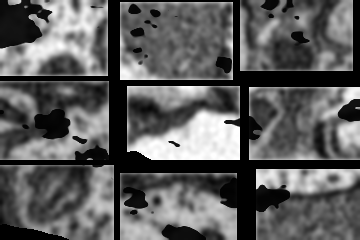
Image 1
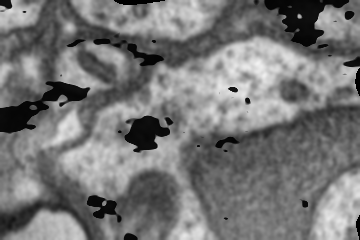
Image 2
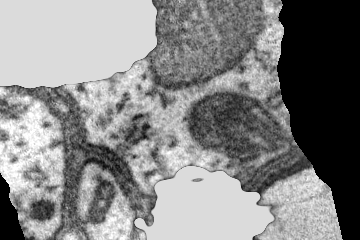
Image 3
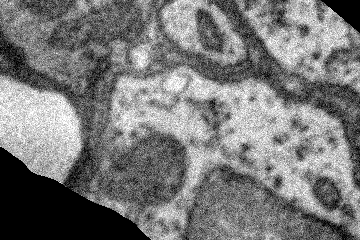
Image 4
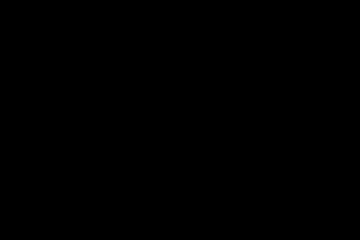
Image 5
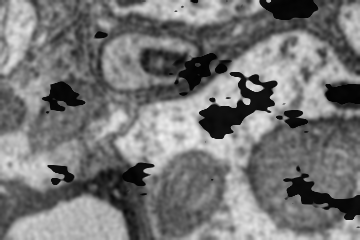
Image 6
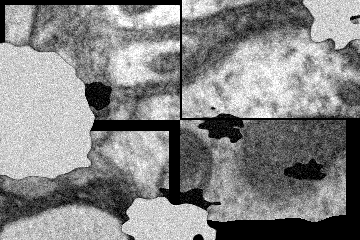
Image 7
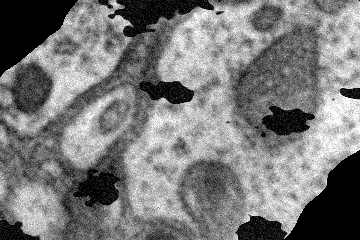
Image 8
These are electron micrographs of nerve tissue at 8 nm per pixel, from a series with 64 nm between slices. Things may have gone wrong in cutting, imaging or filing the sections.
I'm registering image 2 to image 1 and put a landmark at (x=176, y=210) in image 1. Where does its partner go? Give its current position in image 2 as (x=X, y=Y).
(x=249, y=60)

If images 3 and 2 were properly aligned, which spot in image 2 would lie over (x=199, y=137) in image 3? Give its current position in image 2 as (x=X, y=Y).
(x=142, y=176)

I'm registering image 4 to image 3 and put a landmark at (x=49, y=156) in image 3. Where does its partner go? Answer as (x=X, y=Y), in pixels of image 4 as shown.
(x=276, y=34)

